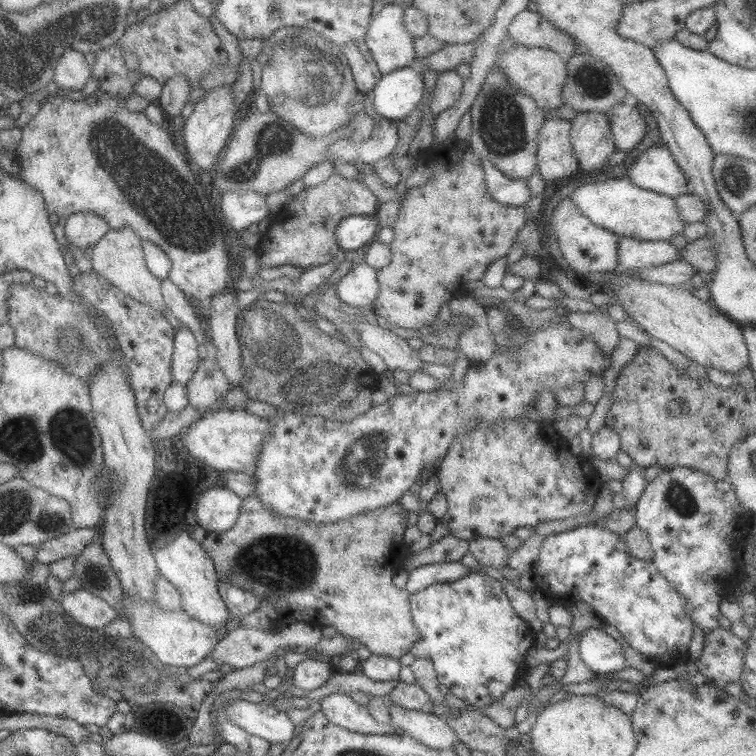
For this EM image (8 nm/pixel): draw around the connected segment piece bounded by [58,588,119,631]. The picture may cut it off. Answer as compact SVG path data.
M81 588L72 593L62 591L58 603L71 620L85 629L101 631L111 619L119 616L117 611L102 598L93 596Z

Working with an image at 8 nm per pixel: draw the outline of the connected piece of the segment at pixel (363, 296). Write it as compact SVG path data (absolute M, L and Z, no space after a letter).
M367 263L352 265L351 269L336 283L337 296L352 307L372 307L379 294L376 270Z

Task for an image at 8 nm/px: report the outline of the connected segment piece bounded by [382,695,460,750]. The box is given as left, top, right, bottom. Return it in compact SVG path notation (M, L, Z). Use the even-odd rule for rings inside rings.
M382 695L382 698L386 698L390 721L421 744L434 749L453 750L451 746L460 742L446 725L444 717L435 716L432 712L403 708L395 704L388 695Z

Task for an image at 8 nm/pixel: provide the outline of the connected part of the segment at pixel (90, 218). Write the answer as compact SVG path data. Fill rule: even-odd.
M87 211L68 215L63 228L64 237L74 246L86 251L110 229L104 218Z

